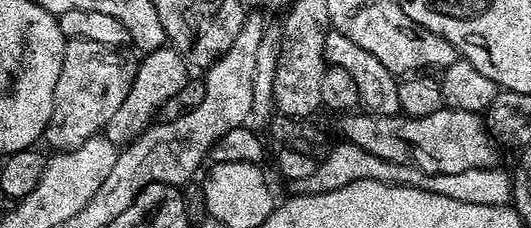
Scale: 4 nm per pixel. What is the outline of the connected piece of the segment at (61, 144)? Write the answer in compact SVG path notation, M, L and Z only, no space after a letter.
M66 40L59 82L55 82L55 102L43 137L50 149L70 152L83 146L83 142L98 135L107 122L111 122L123 98L127 98L127 90L131 90L131 82L135 82L137 73L138 61L135 56L133 60L134 53L125 51L129 50L103 46L103 42Z

